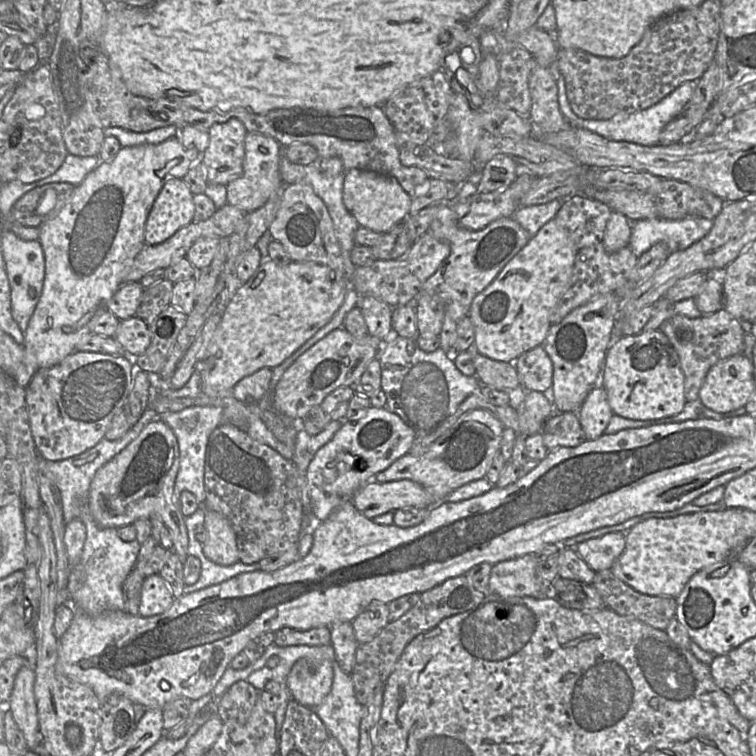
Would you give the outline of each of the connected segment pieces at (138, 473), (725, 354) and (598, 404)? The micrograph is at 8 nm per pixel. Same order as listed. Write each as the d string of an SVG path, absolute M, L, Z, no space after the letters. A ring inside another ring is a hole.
M161 419L152 420L120 453L95 474L89 488L88 506L95 522L104 528L119 528L135 520L157 516L170 532L173 549L181 562L190 555L185 517L173 502L179 470L179 446L173 431Z
M721 309L711 315L688 318L674 314L658 329L667 336L677 352L684 374L684 392L687 402L699 399L699 391L710 368L726 358L743 354L746 335L742 321Z
M602 386L593 388L577 411L579 422L587 440L595 440L605 434L614 415Z

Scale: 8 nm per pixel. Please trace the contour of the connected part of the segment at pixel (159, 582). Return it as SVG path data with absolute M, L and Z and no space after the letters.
M158 574L143 579L139 598L139 615L144 617L165 612L175 599L165 580Z

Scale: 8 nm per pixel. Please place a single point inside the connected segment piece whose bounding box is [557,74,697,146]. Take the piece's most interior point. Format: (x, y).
(643, 127)

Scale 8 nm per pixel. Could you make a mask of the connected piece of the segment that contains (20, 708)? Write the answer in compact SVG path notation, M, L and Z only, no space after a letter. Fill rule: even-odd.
M25 664L16 675L14 688L8 700L8 710L10 710L15 723L23 733L30 751L37 750L43 743L34 684L34 668Z

